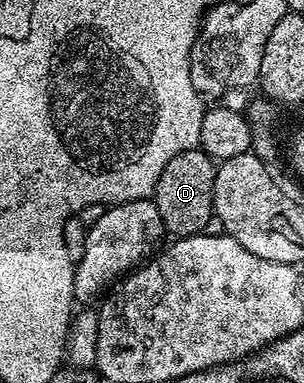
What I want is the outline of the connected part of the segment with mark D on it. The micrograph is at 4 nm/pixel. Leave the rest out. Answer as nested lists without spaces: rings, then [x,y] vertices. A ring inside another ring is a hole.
[[[198,147],[177,154],[177,158],[171,159],[165,170],[161,170],[161,178],[157,178],[153,199],[161,214],[163,227],[172,237],[200,235],[206,229],[203,227],[209,222],[212,223],[215,211],[213,182],[216,167],[216,161]]]

